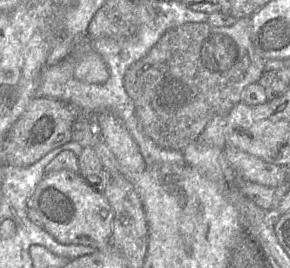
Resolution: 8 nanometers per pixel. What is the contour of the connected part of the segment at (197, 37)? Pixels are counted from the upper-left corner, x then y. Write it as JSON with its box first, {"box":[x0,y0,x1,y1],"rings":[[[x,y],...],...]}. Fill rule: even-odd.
{"box":[124,17,266,151],"rings":[[[251,17],[240,18],[233,25],[227,27],[213,27],[207,24],[207,22],[186,23],[166,31],[149,52],[139,61],[131,65],[124,75],[124,88],[134,103],[135,113],[143,133],[161,148],[182,151],[187,145],[200,139],[200,135],[213,117],[218,115],[227,116],[230,110],[241,101],[243,90],[249,84],[257,82],[264,72],[266,59],[255,49],[251,40],[251,31]]]}

